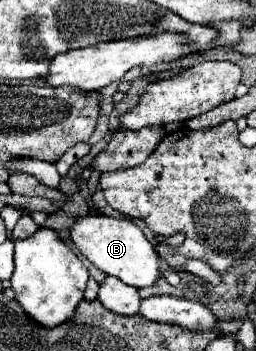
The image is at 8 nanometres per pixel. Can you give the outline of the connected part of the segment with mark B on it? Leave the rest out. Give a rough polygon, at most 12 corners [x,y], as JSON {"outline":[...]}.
{"outline":[[86,214],[76,248],[134,288],[160,276],[158,254],[128,218]]}

